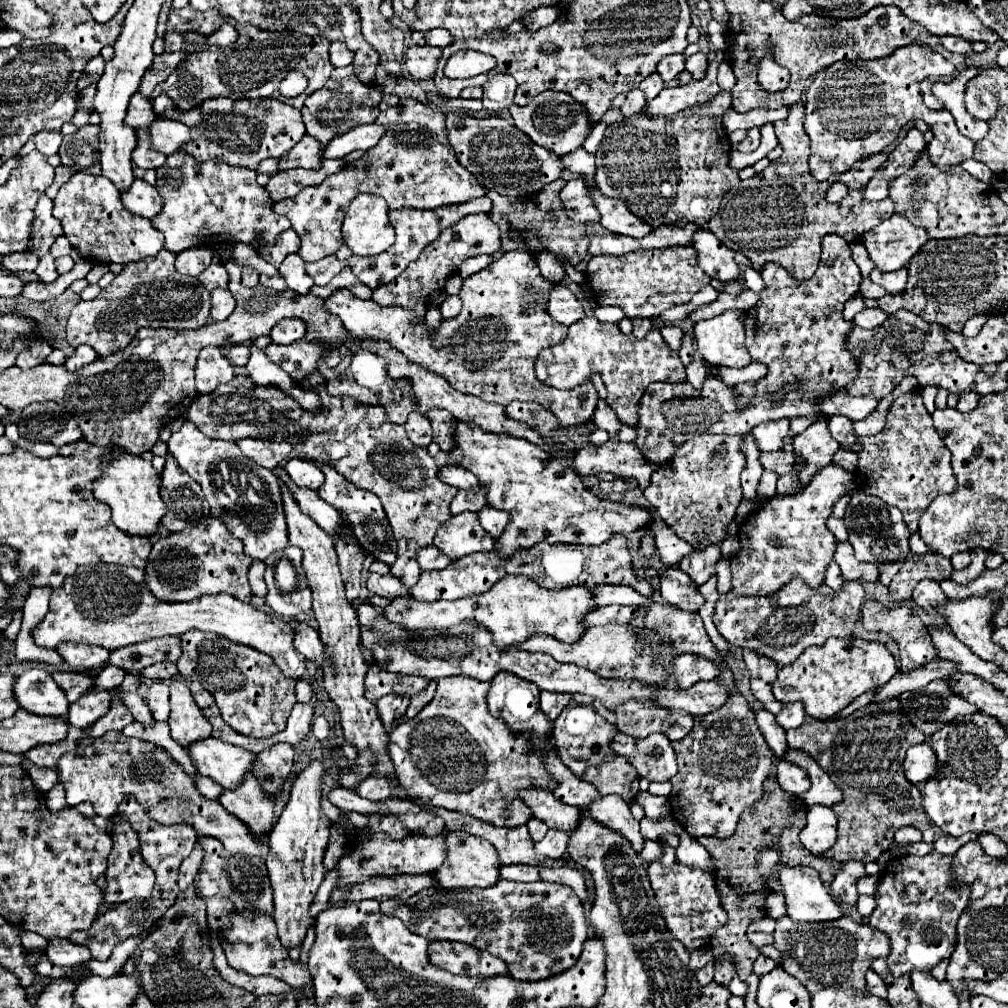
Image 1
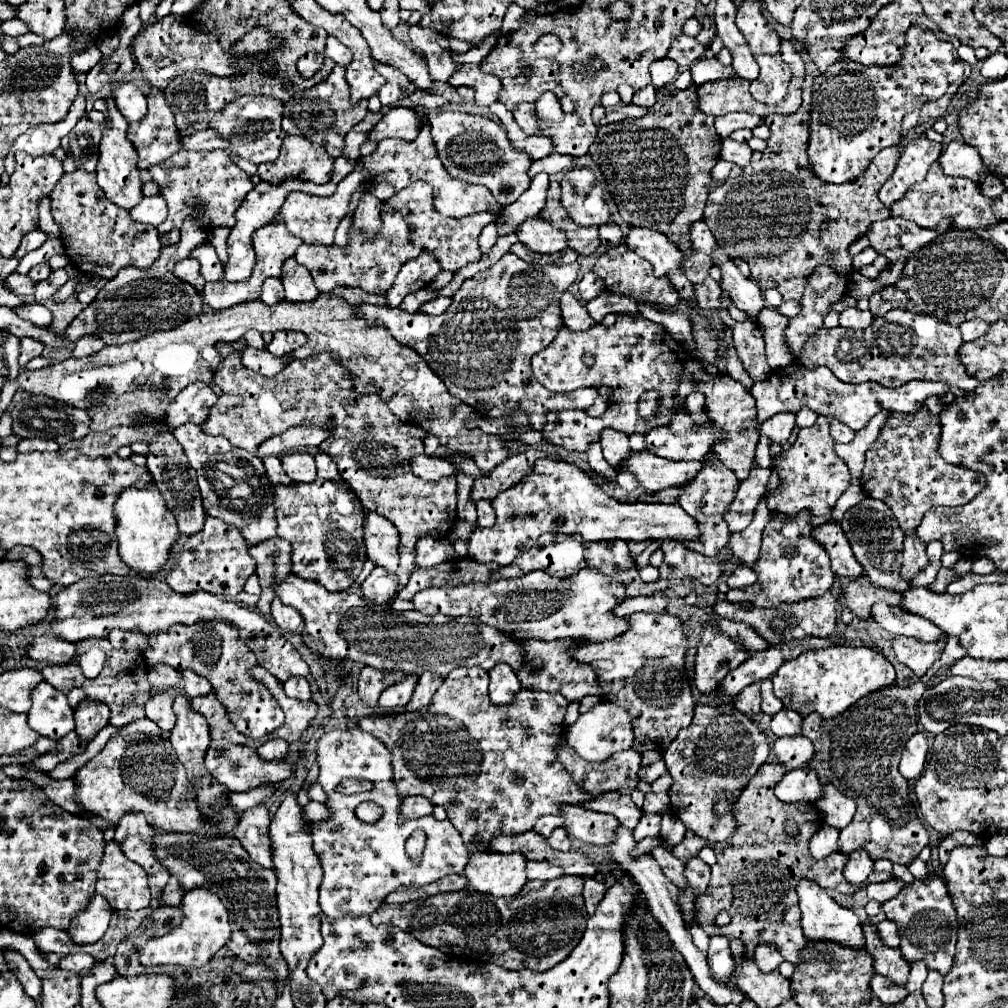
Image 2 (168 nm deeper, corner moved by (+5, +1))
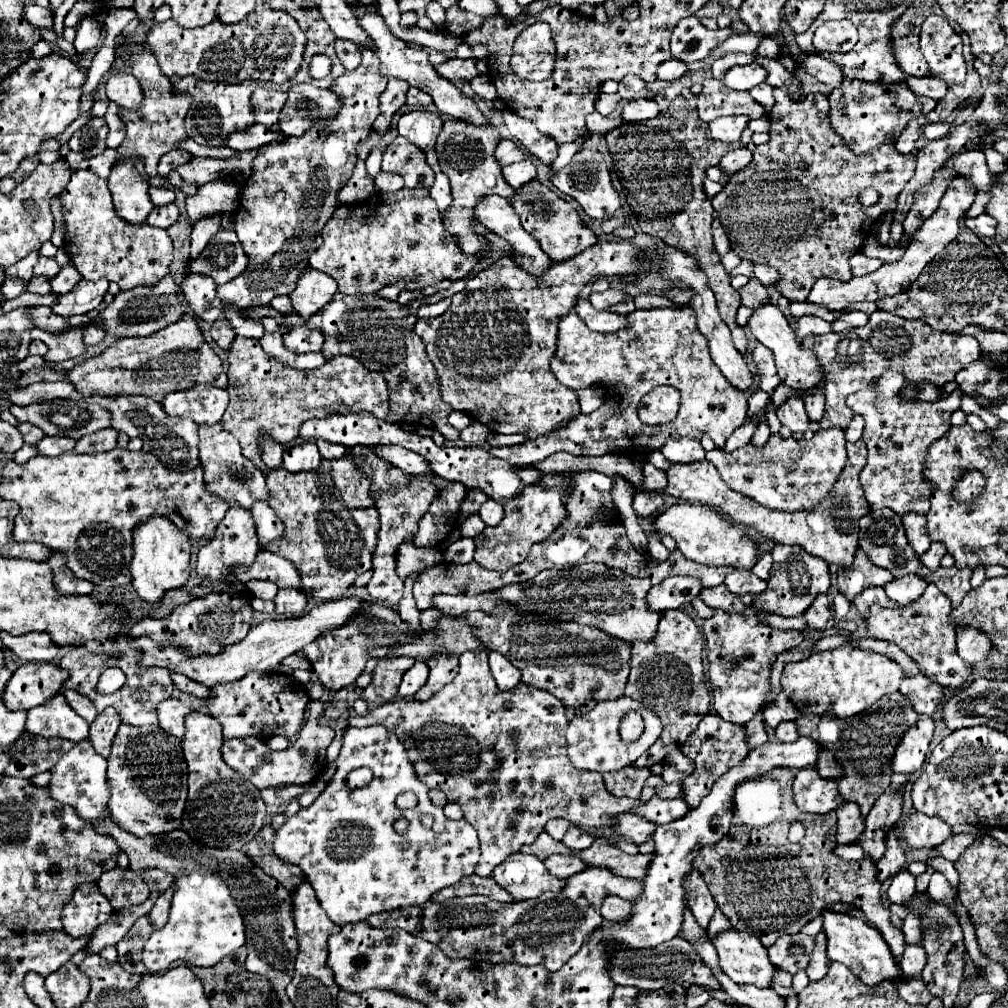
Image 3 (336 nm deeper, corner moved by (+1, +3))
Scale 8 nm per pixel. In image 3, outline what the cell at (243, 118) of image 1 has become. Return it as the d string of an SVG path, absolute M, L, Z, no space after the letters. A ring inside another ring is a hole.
M258 87L252 93L252 107L254 107L256 123L262 123L266 127L272 127L272 131L278 131L278 115L284 103L286 103L286 93Z

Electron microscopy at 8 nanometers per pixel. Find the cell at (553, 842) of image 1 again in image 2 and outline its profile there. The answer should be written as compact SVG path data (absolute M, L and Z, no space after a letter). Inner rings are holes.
M562 827L554 829L552 835L548 837L548 845L556 851L568 851L570 849L570 837L566 835L566 831Z

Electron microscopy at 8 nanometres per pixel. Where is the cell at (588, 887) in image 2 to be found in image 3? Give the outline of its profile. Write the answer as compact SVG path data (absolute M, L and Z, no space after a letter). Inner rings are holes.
M608 895L604 899L602 905L602 917L612 921L612 923L620 923L624 919L628 919L628 915L632 915L632 903L626 899L620 899L616 895Z

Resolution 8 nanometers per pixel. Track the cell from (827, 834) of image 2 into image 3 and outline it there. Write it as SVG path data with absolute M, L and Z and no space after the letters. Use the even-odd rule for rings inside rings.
M838 845L834 849L834 855L848 859L848 861L860 861L864 859L864 849L860 845Z

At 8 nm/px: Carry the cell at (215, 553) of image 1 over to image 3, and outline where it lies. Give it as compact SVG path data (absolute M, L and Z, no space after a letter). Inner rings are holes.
M232 507L228 509L224 521L216 529L216 537L200 549L198 553L198 577L206 579L226 579L230 575L232 565L244 565L250 567L256 559L256 553L260 551L258 539L256 539L256 523L252 523L252 513L244 507Z

